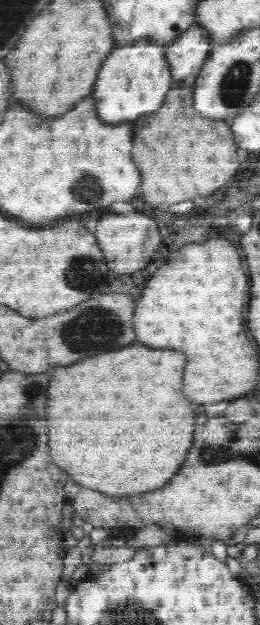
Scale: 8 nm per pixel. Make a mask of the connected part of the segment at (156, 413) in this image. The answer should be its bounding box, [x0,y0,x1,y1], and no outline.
[46,345,194,498]

